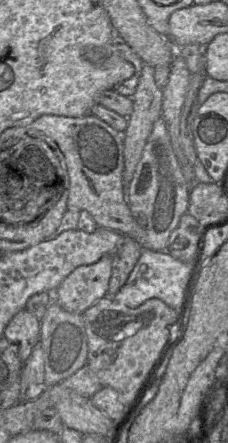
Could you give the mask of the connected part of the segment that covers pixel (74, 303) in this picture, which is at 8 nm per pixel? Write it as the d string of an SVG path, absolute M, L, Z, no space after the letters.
M112 255L75 268L54 291L53 300L68 312L83 314L96 301L107 296L111 268Z

